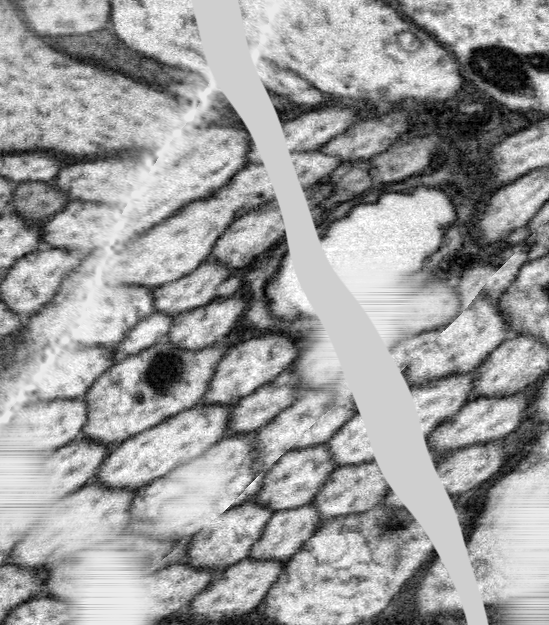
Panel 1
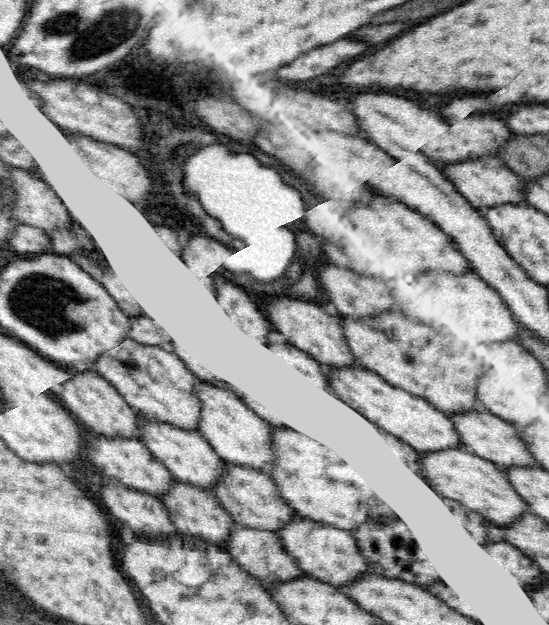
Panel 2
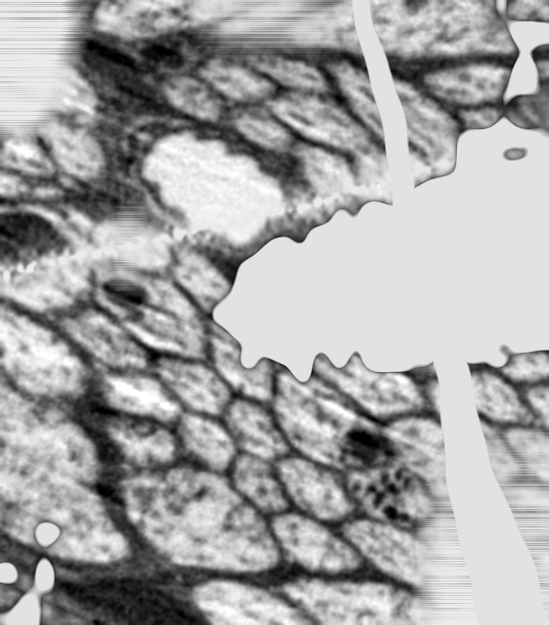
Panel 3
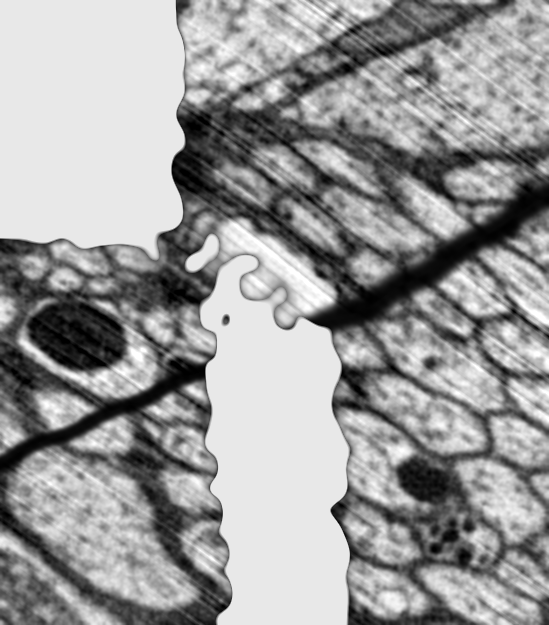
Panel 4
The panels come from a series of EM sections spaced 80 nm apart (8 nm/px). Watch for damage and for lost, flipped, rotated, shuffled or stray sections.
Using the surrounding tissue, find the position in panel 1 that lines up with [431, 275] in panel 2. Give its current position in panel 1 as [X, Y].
[130, 297]

